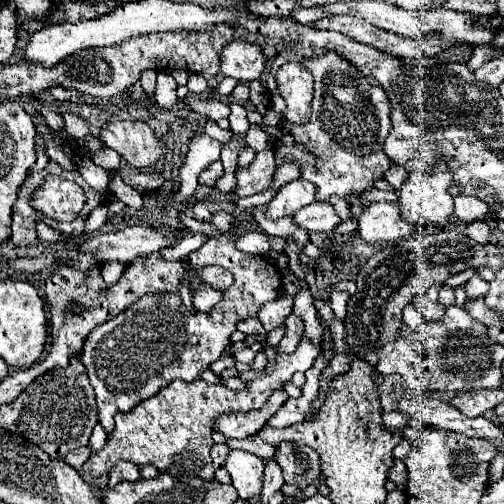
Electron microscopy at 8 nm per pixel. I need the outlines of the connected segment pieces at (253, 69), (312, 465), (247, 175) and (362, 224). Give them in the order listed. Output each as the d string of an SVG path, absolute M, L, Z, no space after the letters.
M232 41L220 55L222 75L232 77L242 85L258 79L264 71L264 65L266 59L262 55L262 49L246 41Z
M280 443L274 459L282 467L284 481L296 489L306 489L320 477L320 457L304 443Z
M270 149L258 151L256 155L260 159L254 159L248 167L238 167L236 171L238 185L232 191L232 201L254 195L254 193L264 193L266 189L270 189L274 181L274 171L276 171L274 155Z
M378 201L370 203L358 217L360 237L368 243L394 241L400 235L400 207L398 203Z

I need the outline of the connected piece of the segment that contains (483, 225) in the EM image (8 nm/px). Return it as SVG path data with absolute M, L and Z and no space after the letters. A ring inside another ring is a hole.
M474 221L474 223L468 225L466 233L468 233L468 237L474 239L476 243L486 245L486 243L488 243L488 237L490 237L490 225L488 225L486 221Z

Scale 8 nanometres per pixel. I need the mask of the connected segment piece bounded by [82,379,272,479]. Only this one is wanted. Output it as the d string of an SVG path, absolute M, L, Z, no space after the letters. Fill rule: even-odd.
M202 379L184 383L172 381L158 395L144 399L136 409L128 413L118 413L114 435L108 437L102 451L94 453L82 467L86 475L100 477L108 473L118 461L132 461L136 465L150 463L172 475L196 475L202 479L214 477L214 465L210 457L212 425L216 417L224 413L240 413L260 409L266 397L272 393L268 383L252 383L246 391L232 391L222 383L210 385Z

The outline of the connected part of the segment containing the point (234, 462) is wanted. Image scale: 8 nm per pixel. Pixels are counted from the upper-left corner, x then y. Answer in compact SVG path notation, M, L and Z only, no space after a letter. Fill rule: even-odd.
M230 451L226 459L226 469L232 477L232 485L236 487L242 499L252 499L260 495L262 489L262 473L264 473L264 459L248 453L248 451Z

